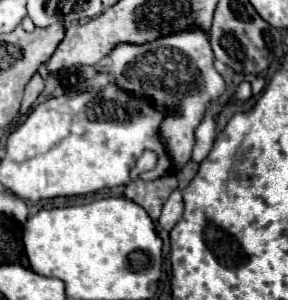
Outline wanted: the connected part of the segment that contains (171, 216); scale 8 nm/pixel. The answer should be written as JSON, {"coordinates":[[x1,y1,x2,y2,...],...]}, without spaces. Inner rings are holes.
{"coordinates":[[175,190,163,206,159,226,169,232,177,224,177,220,181,218,181,214,183,214,183,198,181,198,181,190]]}

